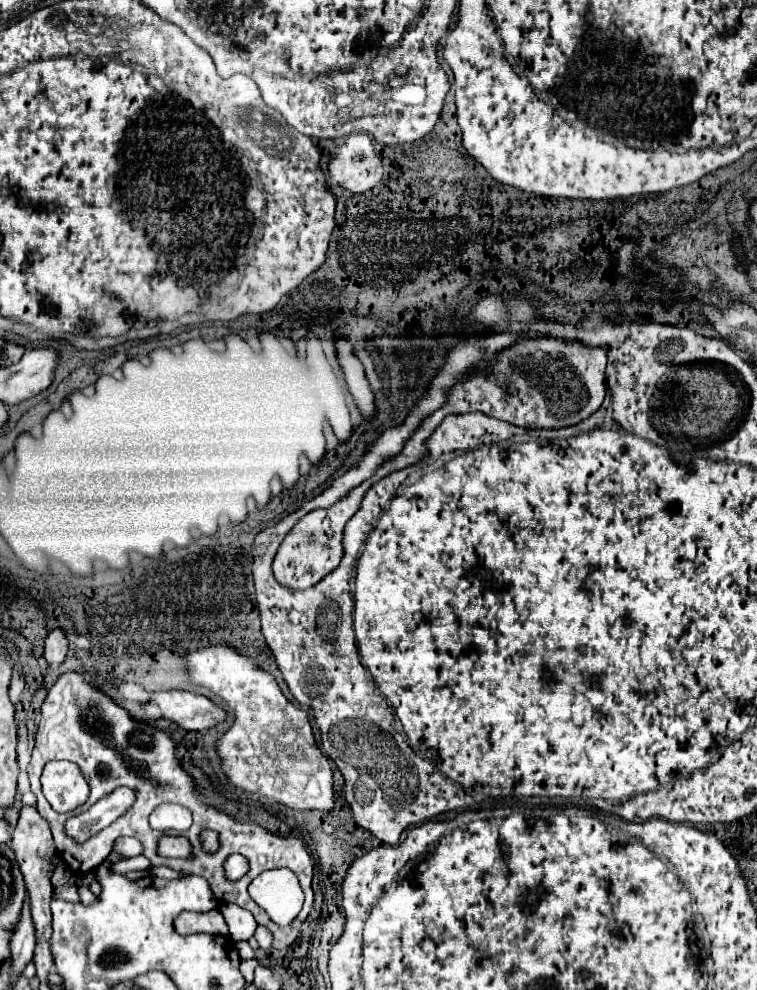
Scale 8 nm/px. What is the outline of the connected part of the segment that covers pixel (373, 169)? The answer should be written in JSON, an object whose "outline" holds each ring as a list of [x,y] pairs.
{"outline":[[[365,132],[349,134],[337,144],[327,164],[327,186],[341,186],[347,192],[363,194],[383,178],[383,162],[375,152],[373,138]]]}

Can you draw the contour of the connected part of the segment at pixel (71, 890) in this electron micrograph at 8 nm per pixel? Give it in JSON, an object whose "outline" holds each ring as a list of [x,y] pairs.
{"outline":[[[65,885],[54,889],[55,898],[63,898],[63,900],[77,903],[80,901],[80,897],[77,890],[77,885]]]}

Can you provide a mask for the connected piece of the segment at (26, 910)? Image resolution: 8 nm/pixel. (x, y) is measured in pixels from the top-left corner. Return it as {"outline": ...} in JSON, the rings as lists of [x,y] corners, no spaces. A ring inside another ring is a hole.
{"outline":[[[25,900],[17,928],[13,932],[13,962],[17,962],[17,970],[23,970],[33,960],[33,952],[35,952],[35,924],[31,918],[31,902]]]}

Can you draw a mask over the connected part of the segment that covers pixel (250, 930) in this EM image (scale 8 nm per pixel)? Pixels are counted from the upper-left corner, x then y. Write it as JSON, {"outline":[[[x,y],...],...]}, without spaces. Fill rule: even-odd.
{"outline":[[[221,904],[219,912],[223,914],[223,918],[229,926],[229,938],[233,942],[243,942],[254,935],[257,922],[249,910],[245,910],[237,904]]]}

